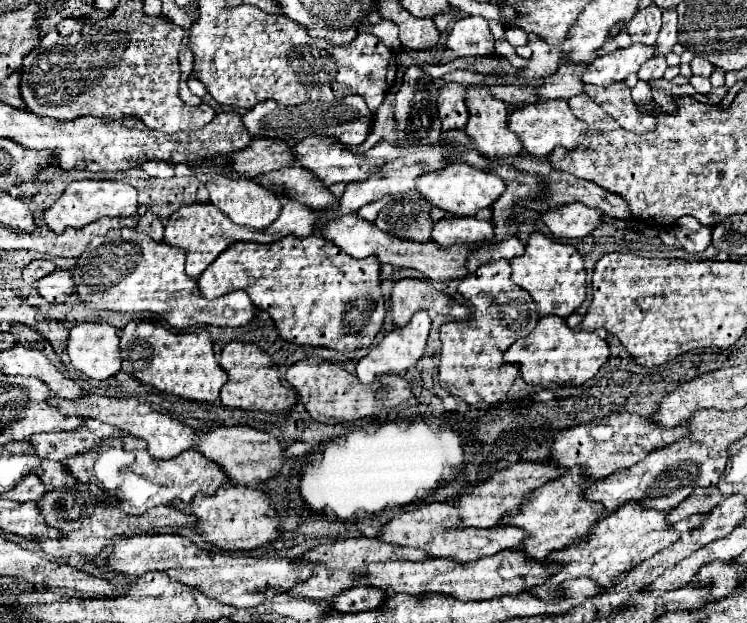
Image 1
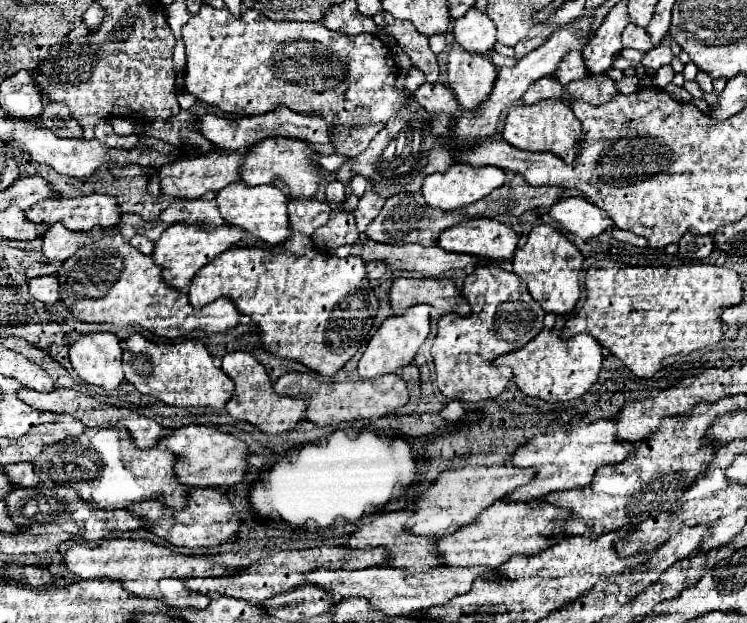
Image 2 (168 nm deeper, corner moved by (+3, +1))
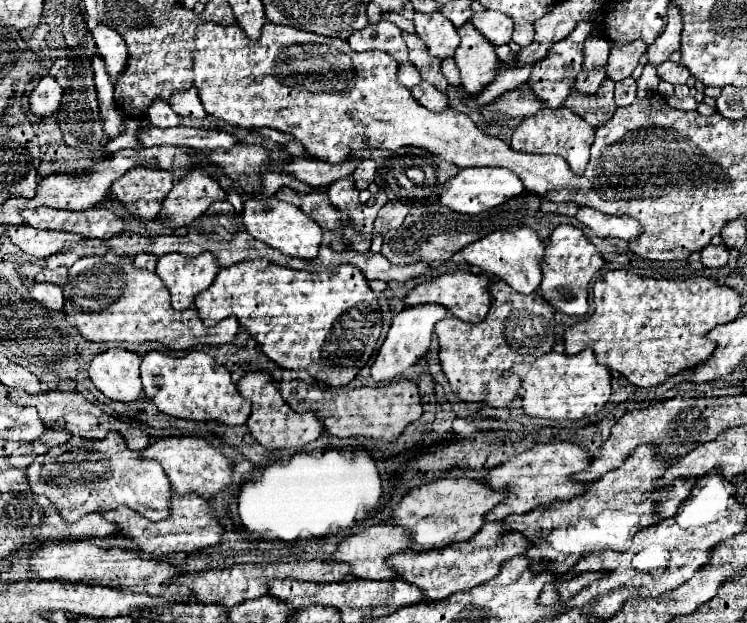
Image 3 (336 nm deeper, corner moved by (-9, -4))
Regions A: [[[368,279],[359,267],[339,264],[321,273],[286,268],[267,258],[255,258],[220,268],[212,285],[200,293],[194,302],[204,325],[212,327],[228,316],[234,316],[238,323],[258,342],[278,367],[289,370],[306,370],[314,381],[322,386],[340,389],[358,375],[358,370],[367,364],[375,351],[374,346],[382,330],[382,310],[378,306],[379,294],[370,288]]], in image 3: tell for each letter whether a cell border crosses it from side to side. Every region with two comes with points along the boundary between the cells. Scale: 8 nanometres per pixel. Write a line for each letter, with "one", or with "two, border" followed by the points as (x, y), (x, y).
A: one

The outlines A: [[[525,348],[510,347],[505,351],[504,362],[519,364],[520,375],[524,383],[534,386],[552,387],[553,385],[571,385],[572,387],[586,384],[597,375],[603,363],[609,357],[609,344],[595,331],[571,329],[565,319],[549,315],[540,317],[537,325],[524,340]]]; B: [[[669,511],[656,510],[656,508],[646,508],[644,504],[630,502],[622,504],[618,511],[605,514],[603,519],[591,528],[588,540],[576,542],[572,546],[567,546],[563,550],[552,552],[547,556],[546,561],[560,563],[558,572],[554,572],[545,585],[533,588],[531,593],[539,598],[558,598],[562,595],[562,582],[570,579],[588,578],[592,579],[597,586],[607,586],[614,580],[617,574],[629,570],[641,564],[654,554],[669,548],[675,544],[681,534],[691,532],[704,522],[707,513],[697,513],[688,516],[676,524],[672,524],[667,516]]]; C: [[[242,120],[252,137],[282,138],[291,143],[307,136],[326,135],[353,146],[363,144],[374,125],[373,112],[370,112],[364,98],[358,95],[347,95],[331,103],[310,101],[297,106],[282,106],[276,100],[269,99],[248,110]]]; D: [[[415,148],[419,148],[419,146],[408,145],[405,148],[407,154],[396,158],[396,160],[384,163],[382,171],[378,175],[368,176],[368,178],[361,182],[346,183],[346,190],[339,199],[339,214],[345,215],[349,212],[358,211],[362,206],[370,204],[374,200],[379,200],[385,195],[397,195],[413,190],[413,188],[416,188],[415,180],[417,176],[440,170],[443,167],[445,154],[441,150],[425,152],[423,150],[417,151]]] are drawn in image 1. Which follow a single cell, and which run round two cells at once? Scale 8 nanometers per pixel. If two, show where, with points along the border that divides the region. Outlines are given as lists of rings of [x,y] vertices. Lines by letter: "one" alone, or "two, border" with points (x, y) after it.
A: one
B: one
C: one
D: one

